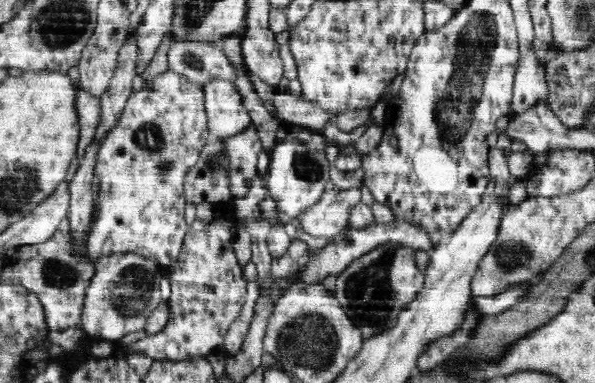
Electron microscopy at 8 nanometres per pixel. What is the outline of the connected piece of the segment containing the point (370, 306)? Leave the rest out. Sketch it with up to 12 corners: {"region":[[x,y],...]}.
{"region":[[384,242],[337,276],[364,338],[422,288],[418,251]]}

